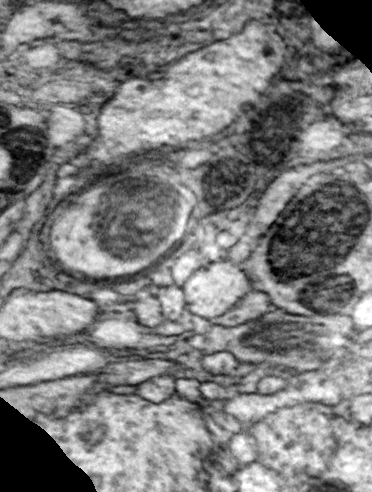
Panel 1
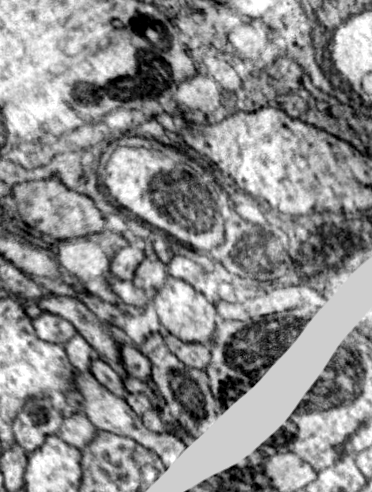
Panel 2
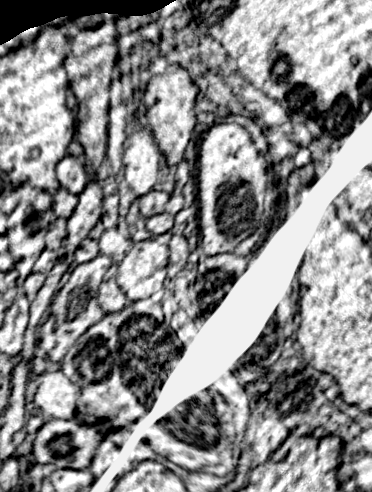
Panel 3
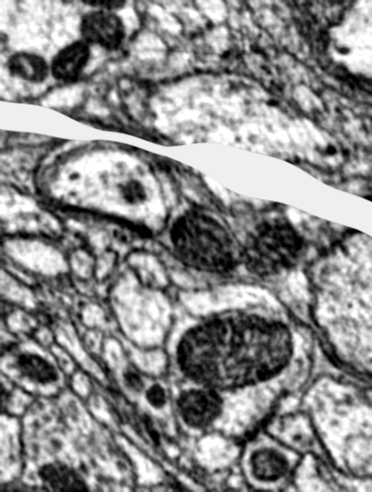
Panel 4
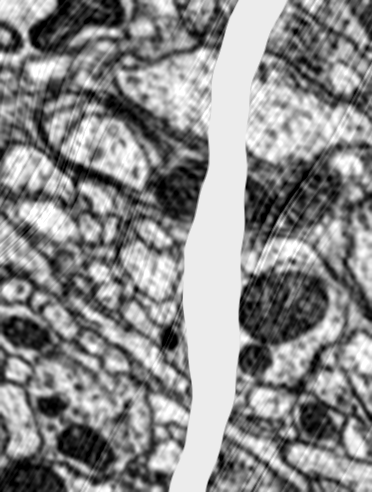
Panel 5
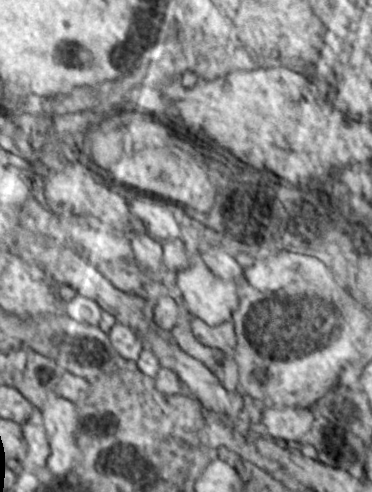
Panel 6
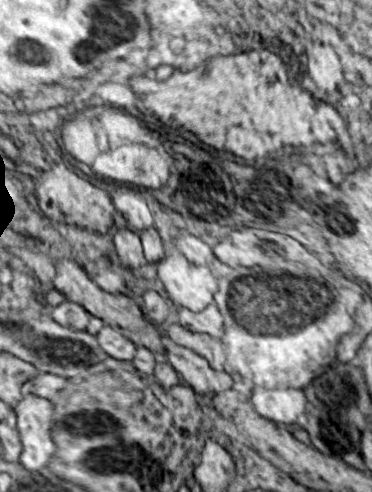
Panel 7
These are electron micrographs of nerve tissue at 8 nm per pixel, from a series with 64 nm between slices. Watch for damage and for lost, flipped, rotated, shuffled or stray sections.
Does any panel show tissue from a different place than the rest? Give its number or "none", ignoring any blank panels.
none

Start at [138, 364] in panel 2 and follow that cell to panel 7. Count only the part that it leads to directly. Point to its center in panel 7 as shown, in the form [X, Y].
[159, 310]

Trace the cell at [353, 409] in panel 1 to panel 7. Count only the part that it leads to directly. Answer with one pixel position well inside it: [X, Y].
[215, 473]

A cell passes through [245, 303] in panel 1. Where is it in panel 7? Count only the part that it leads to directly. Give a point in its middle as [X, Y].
[210, 321]

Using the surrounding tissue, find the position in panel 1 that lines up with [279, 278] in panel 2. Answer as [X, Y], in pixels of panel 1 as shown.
[253, 188]

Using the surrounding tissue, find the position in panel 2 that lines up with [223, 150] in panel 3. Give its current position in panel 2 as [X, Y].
[126, 182]

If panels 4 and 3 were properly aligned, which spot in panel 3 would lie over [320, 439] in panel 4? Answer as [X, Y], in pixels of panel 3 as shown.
[114, 488]

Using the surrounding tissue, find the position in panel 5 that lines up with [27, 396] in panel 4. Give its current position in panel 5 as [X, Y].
[29, 365]

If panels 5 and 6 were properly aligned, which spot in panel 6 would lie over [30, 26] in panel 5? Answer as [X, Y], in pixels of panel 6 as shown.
[112, 47]

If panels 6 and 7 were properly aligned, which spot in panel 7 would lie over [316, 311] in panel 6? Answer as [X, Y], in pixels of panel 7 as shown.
[306, 285]

